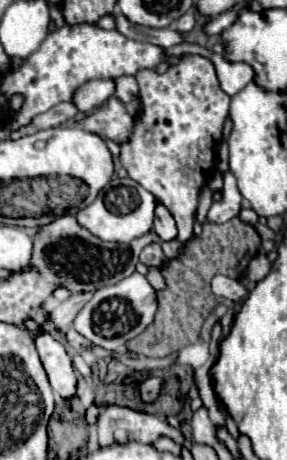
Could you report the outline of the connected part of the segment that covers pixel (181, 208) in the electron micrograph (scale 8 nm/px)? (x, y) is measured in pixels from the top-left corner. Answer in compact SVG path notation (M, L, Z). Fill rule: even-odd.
M185 54L175 66L159 74L139 70L141 110L135 116L129 140L121 142L119 162L129 178L149 190L175 218L179 242L193 236L199 192L217 168L217 150L231 98L219 88L213 64L203 56Z

